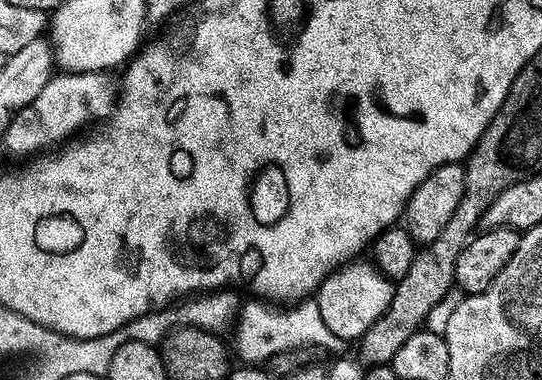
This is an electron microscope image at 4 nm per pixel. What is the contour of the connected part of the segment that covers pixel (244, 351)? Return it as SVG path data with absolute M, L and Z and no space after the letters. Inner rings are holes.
M250 300L244 308L239 309L236 326L237 348L235 355L242 358L246 364L264 364L279 352L292 351L293 348L322 347L327 353L340 356L348 348L342 338L333 335L321 317L317 301L306 300L286 309L271 308L258 300ZM280 310L286 310L284 312Z

